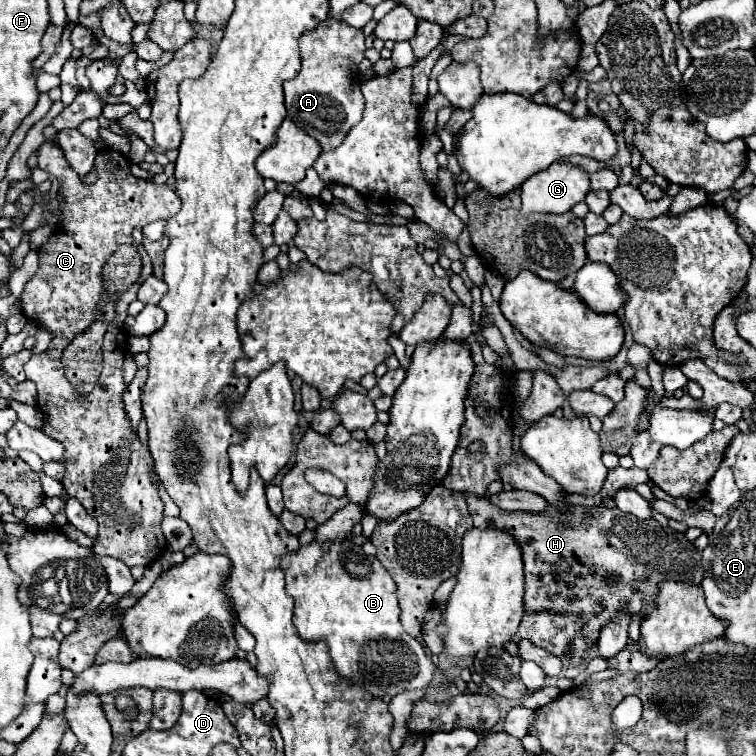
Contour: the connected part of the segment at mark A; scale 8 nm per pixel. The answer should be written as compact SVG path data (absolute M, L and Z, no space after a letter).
M328 17L314 31L300 37L302 71L284 83L288 117L310 137L314 137L324 151L336 149L346 133L362 119L364 97L360 93L358 65L364 59L364 35L346 23Z

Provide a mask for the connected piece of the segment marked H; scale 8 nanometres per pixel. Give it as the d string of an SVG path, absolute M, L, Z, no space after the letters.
M470 493L468 509L476 529L496 527L510 533L520 545L526 577L524 609L528 615L534 611L554 611L558 615L580 617L582 627L574 643L566 649L566 655L560 657L572 667L586 663L586 653L596 645L598 631L618 611L626 611L630 621L636 617L644 621L656 607L662 581L700 585L704 579L700 551L694 543L684 533L662 527L652 517L638 519L606 505L570 505L570 511L546 507L540 513L504 511L484 497Z

